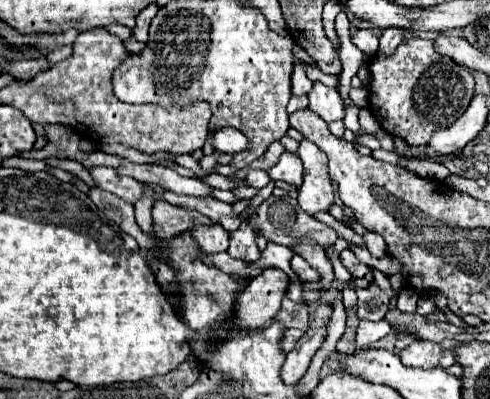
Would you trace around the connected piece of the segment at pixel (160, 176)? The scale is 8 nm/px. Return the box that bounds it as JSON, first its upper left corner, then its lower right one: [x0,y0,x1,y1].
[118,160,214,198]

